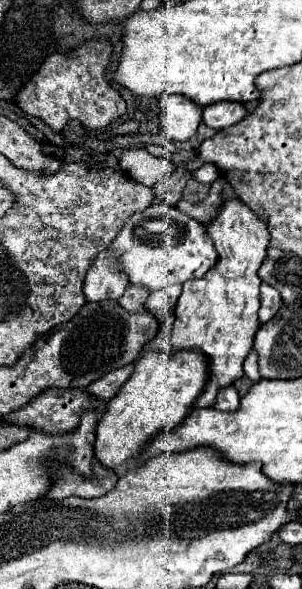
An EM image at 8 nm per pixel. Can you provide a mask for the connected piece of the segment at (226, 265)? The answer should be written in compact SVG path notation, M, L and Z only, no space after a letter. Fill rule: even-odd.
M224 198L222 206L210 224L206 224L206 236L212 240L218 260L198 280L184 282L184 290L176 306L176 322L170 336L170 350L200 348L210 358L210 382L194 406L212 406L216 392L222 386L238 380L244 370L242 362L252 348L254 334L258 330L258 268L266 256L270 234L266 222L240 198Z

